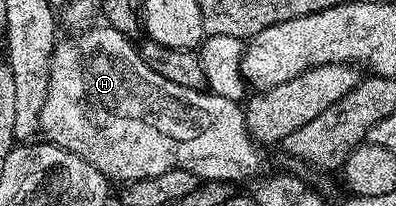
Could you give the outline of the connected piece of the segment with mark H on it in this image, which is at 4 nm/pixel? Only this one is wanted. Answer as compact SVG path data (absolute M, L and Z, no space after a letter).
M108 26L90 27L88 30L82 31L80 34L73 34L70 40L65 40L56 45L53 50L53 56L49 60L49 85L47 86L47 98L43 102L43 110L41 111L41 127L40 131L45 132L44 139L51 144L58 144L63 150L79 154L79 158L83 158L87 162L91 162L91 166L95 166L95 170L102 172L110 182L128 182L130 180L142 180L143 178L155 178L155 174L163 174L167 170L175 170L182 168L188 172L193 172L202 181L206 180L229 180L232 182L240 182L244 176L249 176L261 164L261 156L258 145L247 130L245 122L245 109L238 101L231 98L223 98L222 96L214 96L205 90L196 88L184 88L184 86L175 86L175 82L167 82L167 78L163 78L160 74L155 74L147 66L147 62L143 62L140 51L133 48L134 41L130 37L124 36L119 30Z

